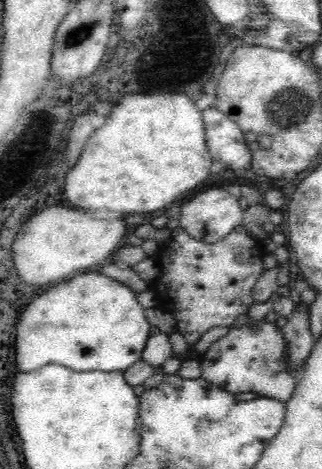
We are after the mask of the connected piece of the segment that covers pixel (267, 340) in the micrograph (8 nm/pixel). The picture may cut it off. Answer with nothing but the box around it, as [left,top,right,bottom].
[199,318,304,402]

